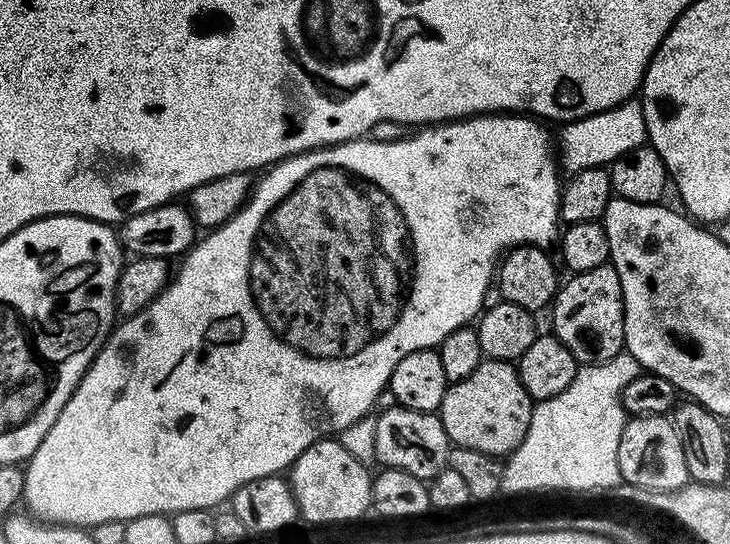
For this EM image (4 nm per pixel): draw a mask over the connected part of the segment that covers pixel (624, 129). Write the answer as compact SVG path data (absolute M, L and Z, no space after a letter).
M636 98L581 120L569 120L561 128L564 129L561 130L560 136L558 132L558 160L563 171L568 171L568 174L575 174L587 168L610 166L618 158L622 158L622 154L645 147L648 139L644 111Z

